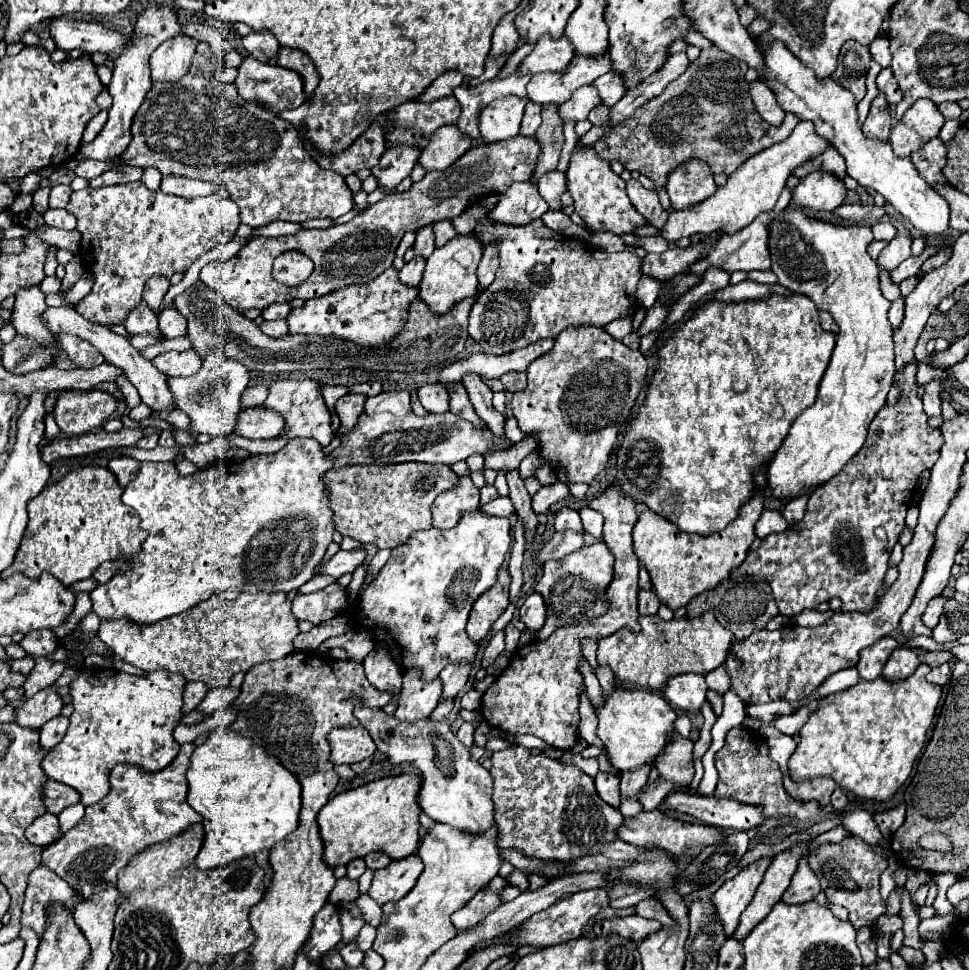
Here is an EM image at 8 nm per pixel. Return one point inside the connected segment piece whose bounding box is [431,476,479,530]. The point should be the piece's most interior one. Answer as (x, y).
(448, 507)

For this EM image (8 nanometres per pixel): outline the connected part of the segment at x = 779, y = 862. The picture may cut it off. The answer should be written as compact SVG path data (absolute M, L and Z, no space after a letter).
M799 844L799 846L793 846L773 858L773 864L767 868L765 878L763 878L761 886L757 888L751 904L741 914L739 926L733 934L735 938L745 938L771 912L771 908L781 900L783 892L787 890L787 886L791 882L791 876L797 870L799 858L805 852L807 852L807 844Z

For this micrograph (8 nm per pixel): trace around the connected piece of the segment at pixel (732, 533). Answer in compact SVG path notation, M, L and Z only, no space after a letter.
M757 474L755 484L759 486L759 490L753 496L753 500L749 500L739 510L739 516L731 524L707 536L681 534L675 524L667 522L663 516L651 510L645 510L639 516L633 528L633 548L639 562L647 568L653 590L655 594L659 594L659 600L663 604L667 604L671 610L685 608L691 602L691 598L697 598L699 594L719 586L719 582L723 582L723 578L729 578L729 572L743 562L751 542L755 540L755 522L763 512L763 480L765 476Z

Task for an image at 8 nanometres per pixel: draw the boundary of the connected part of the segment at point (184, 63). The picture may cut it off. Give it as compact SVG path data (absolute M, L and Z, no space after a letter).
M179 34L177 38L171 38L163 42L153 54L151 54L151 80L153 82L177 82L187 74L191 66L191 58L195 54L197 40Z

